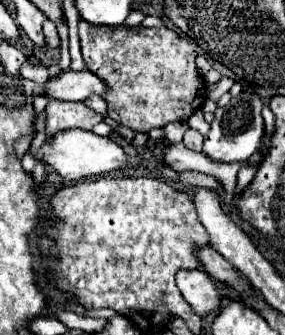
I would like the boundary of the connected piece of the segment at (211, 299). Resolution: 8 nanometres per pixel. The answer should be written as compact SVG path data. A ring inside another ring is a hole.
M180 269L176 275L176 283L178 283L178 289L184 295L184 299L192 305L192 309L198 315L206 315L208 311L212 311L220 305L222 295L206 271Z

